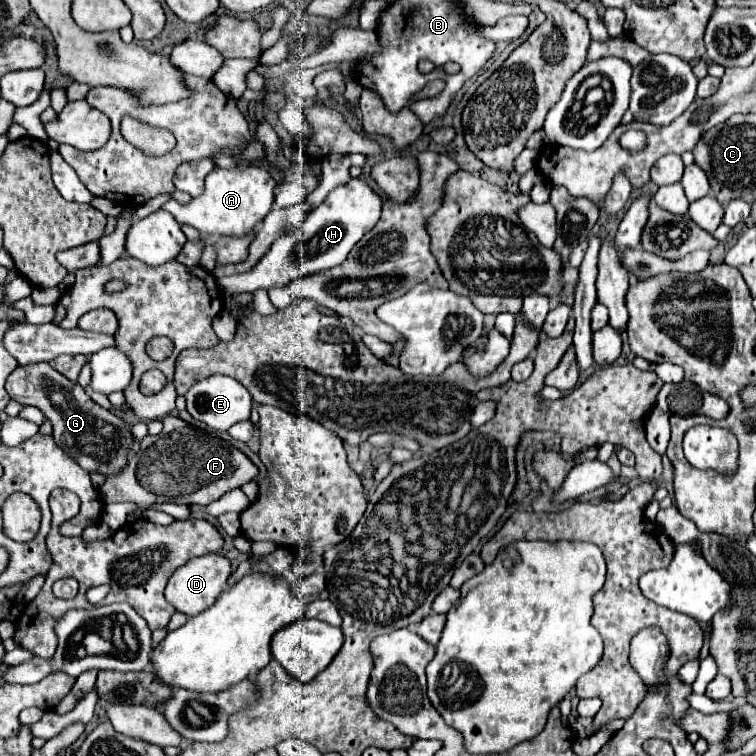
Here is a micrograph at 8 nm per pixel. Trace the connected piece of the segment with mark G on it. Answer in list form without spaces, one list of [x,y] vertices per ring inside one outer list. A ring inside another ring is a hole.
[[[39,362],[33,366],[17,366],[17,370],[9,374],[5,390],[19,404],[35,406],[45,414],[45,418],[51,420],[57,446],[83,470],[97,470],[103,476],[115,476],[125,468],[129,448],[133,444],[129,426],[109,410],[97,406],[79,384],[67,380],[63,374],[53,370],[51,364]]]

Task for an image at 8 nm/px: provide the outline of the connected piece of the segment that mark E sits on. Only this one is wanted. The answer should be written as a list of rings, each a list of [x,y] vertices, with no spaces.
[[[213,374],[213,376],[203,378],[201,382],[195,382],[195,386],[187,390],[185,400],[187,400],[187,412],[195,420],[207,424],[213,430],[229,430],[235,422],[249,420],[251,406],[253,406],[249,392],[237,380],[223,374]]]

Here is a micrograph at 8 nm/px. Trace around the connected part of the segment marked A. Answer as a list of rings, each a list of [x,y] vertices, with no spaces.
[[[237,164],[233,168],[215,168],[205,178],[203,194],[191,198],[191,202],[179,204],[175,200],[169,200],[163,204],[163,208],[171,212],[179,224],[189,224],[203,236],[241,236],[249,234],[269,214],[273,204],[273,188],[275,180],[267,170],[259,166]]]

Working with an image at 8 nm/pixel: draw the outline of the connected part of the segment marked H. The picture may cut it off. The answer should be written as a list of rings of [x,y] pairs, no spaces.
[[[353,178],[347,184],[335,188],[325,198],[325,202],[317,206],[297,230],[291,230],[289,234],[277,238],[271,244],[269,252],[253,266],[253,270],[237,276],[221,278],[217,284],[225,294],[255,292],[259,288],[271,290],[271,288],[287,286],[297,278],[335,268],[345,262],[345,258],[349,256],[353,246],[363,238],[363,234],[377,224],[381,206],[383,206],[381,198],[363,180]]]

